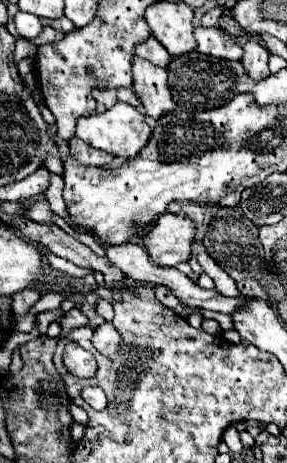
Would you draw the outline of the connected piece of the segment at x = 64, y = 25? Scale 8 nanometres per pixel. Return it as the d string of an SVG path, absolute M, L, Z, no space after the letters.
M66 16L60 18L60 20L46 20L46 18L44 18L42 24L44 24L44 26L52 26L54 30L60 30L60 32L64 32L64 34L68 34L68 32L72 32L72 30L76 28Z

